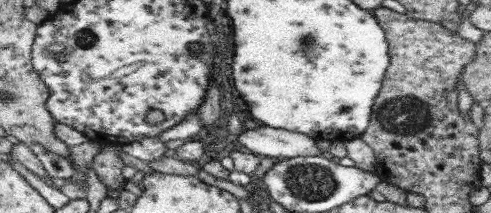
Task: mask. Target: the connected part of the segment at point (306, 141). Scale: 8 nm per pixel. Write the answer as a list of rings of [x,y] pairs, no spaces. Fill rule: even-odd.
[[[261,127],[261,129],[247,131],[247,133],[239,133],[236,139],[253,154],[273,160],[314,156],[330,157],[326,151],[319,148],[318,139],[304,133],[281,131],[273,127]]]

